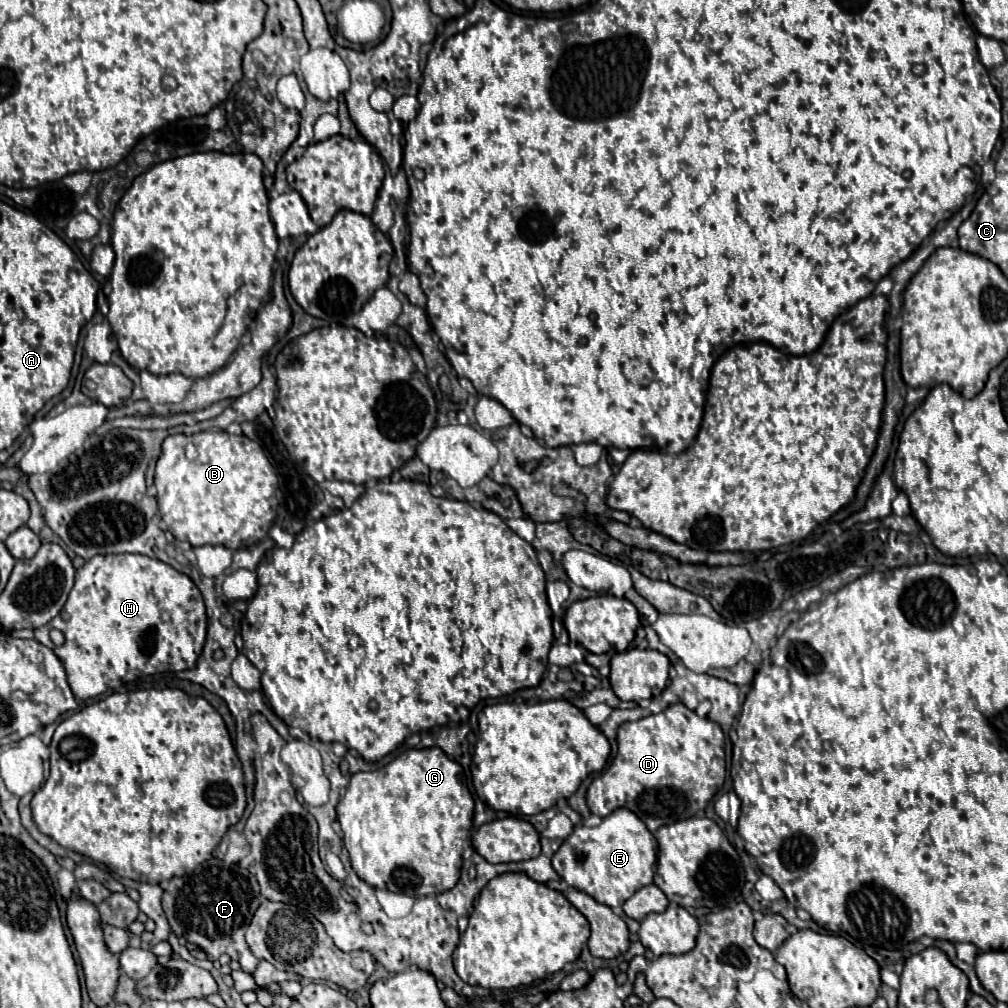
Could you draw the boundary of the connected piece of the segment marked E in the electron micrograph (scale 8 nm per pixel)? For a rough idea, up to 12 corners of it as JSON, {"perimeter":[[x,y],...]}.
{"perimeter":[[632,811],[576,825],[552,867],[614,909],[656,871]]}

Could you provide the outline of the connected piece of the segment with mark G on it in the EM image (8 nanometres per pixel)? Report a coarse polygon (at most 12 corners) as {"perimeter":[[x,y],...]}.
{"perimeter":[[440,747],[354,773],[356,875],[410,897],[460,877],[474,799]]}

